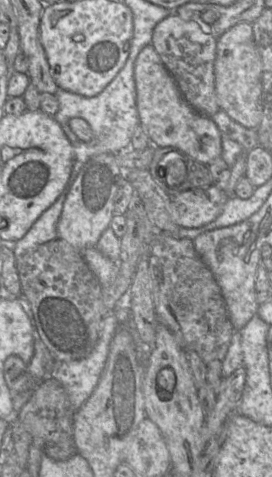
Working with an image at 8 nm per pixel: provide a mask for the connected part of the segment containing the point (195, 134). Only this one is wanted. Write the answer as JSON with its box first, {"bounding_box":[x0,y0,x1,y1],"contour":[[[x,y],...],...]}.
{"bounding_box":[134,43,222,166],"contour":[[[152,43],[138,54],[134,64],[134,79],[139,123],[145,128],[151,144],[156,147],[178,148],[207,166],[221,157],[222,135],[219,128],[211,117],[197,112],[184,99]]]}

